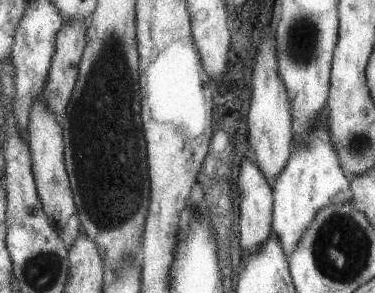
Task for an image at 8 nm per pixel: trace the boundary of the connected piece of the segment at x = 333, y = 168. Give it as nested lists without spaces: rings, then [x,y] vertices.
[[[324,104],[313,125],[309,127],[309,133],[303,139],[291,137],[289,159],[271,183],[273,211],[270,229],[273,229],[273,233],[279,237],[279,245],[285,256],[295,249],[297,239],[301,237],[301,233],[321,207],[327,207],[331,203],[352,201],[349,180],[343,174],[337,153],[329,139],[327,115],[329,109]]]

